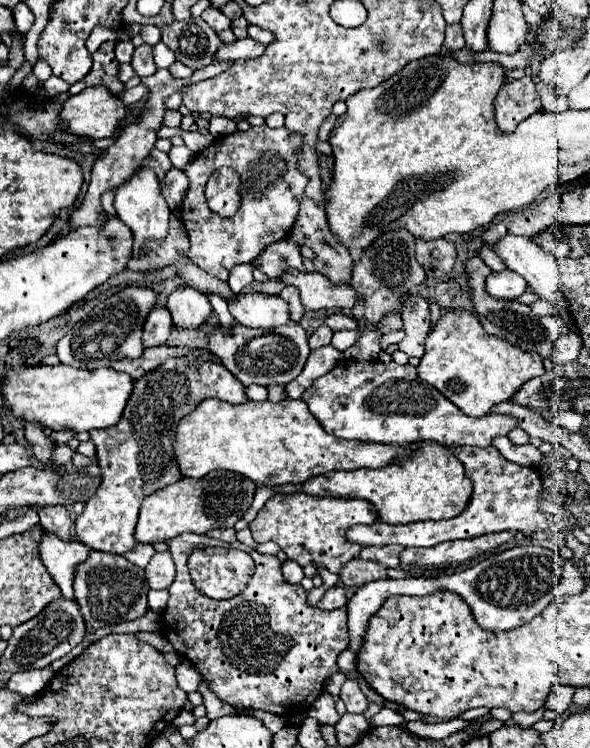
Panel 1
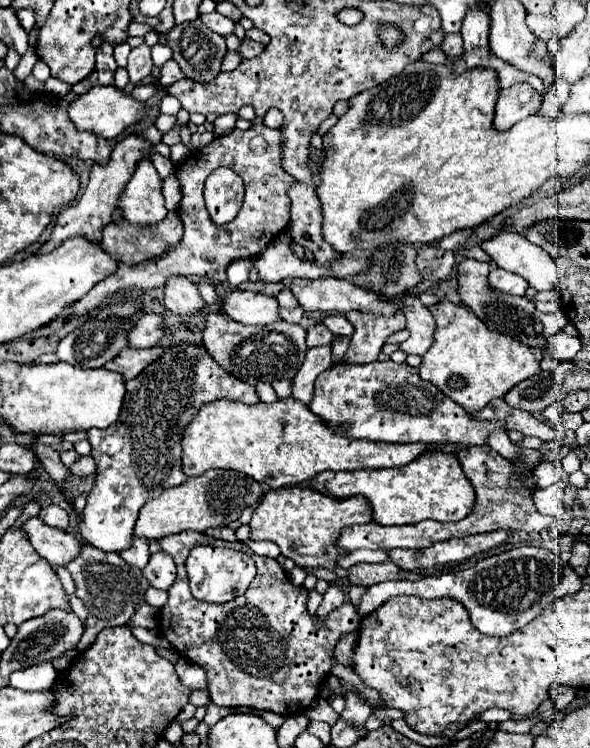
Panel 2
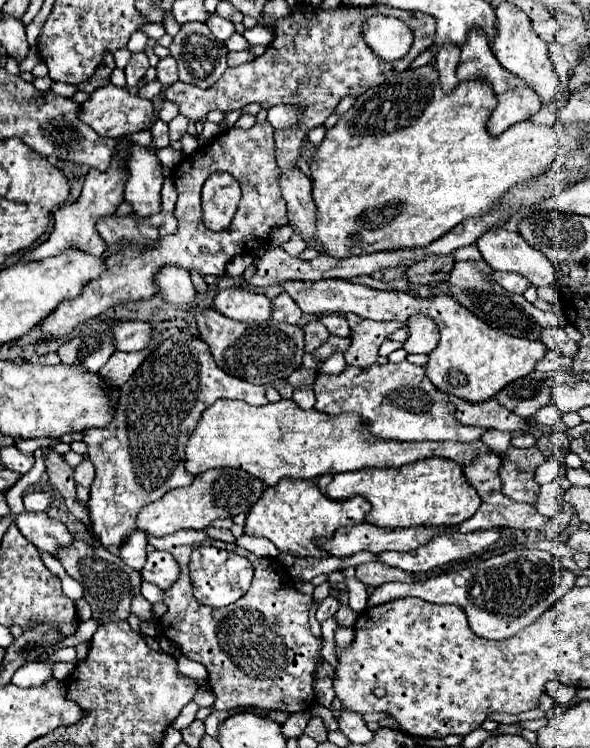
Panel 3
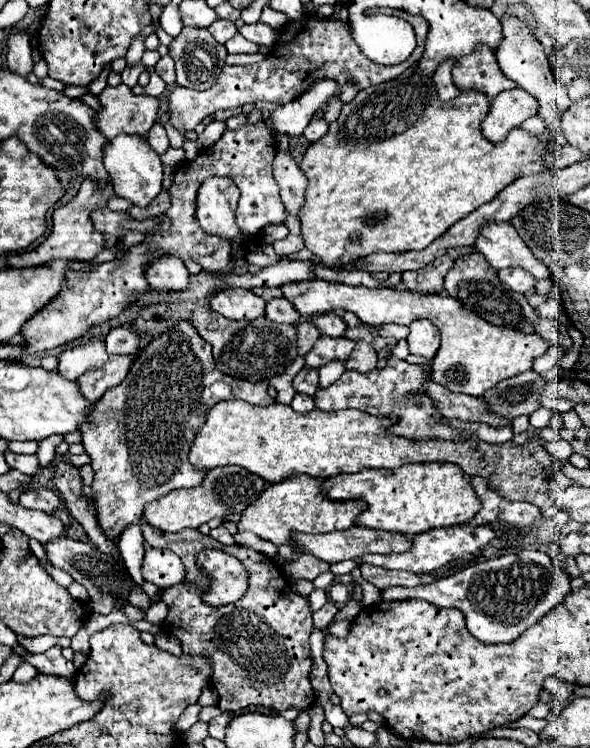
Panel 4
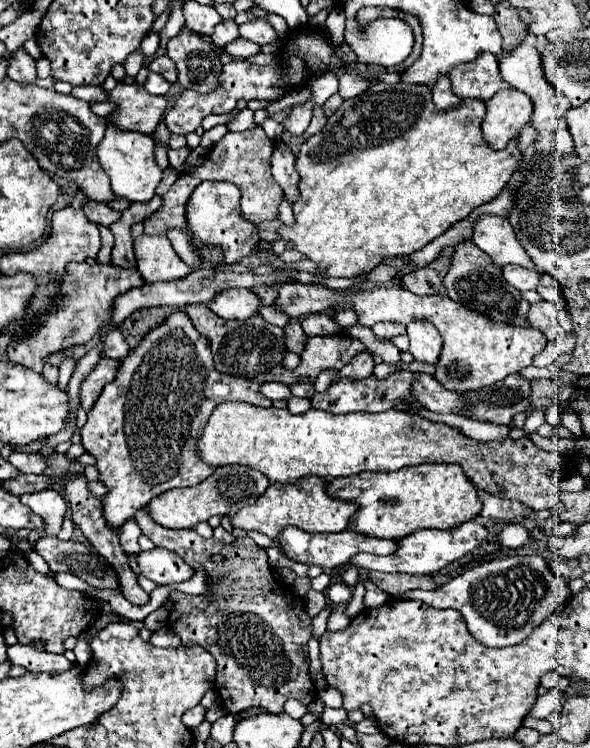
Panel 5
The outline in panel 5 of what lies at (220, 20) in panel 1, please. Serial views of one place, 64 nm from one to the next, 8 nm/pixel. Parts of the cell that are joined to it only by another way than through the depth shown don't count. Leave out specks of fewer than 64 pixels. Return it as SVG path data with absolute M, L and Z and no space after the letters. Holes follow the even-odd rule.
M222 20L220 24L216 24L214 32L212 32L212 42L220 48L224 48L228 42L236 40L238 38L238 26L234 20Z

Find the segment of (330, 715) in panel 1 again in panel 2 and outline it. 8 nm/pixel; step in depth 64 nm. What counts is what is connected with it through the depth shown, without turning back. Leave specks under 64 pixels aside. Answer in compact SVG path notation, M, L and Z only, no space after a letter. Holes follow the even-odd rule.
M318 698L312 704L310 712L306 712L306 714L308 714L310 720L320 720L320 722L326 722L330 726L334 726L336 720L338 720L338 714L334 712L334 708L330 706L330 700L326 700L326 698Z

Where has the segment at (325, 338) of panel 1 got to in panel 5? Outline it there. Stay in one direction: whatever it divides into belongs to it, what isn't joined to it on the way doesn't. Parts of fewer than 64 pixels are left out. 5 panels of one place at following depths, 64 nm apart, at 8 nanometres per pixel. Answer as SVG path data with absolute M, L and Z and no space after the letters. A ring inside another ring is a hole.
M292 320L290 324L286 324L286 326L284 326L284 330L288 332L288 350L290 350L290 352L294 352L294 354L302 354L304 346L306 346L304 342L308 340L308 336L306 336L304 328L300 326L300 322Z

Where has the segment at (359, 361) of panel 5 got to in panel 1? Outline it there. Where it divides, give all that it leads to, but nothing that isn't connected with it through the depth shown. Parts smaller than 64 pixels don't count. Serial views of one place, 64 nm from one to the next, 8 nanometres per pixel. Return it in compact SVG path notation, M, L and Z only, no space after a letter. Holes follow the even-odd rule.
M400 228L380 234L362 254L362 258L354 264L352 270L352 288L358 294L358 302L354 306L354 318L360 326L378 324L378 320L390 310L398 308L400 298L406 290L412 290L424 280L424 268L420 268L414 256L414 236ZM366 328L360 338L356 340L354 346L350 346L344 356L350 358L350 360L376 360L378 358L378 352L380 352L380 346L378 346L378 338L382 334L372 330L372 328Z

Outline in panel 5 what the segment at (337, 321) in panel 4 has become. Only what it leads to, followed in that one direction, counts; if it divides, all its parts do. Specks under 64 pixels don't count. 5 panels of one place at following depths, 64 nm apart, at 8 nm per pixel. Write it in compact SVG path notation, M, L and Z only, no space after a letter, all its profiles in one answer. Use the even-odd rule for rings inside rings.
M312 314L302 320L302 328L308 336L320 336L320 334L332 334L340 332L340 324L336 324L334 316L328 314Z

